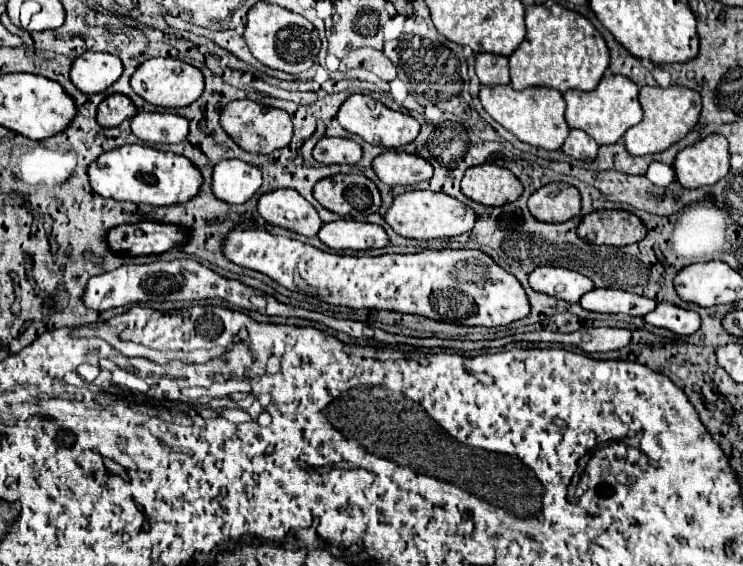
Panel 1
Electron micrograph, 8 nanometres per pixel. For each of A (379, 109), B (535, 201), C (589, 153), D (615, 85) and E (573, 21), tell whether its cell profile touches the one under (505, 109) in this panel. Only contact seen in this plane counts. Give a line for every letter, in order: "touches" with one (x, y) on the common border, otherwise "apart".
A: apart
B: apart
C: touches (565, 139)
D: touches (565, 111)
E: touches (536, 85)

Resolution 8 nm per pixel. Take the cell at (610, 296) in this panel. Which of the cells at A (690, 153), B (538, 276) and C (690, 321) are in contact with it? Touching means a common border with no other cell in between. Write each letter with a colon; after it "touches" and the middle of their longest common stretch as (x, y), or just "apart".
A: apart
B: touches (586, 293)
C: touches (652, 310)

